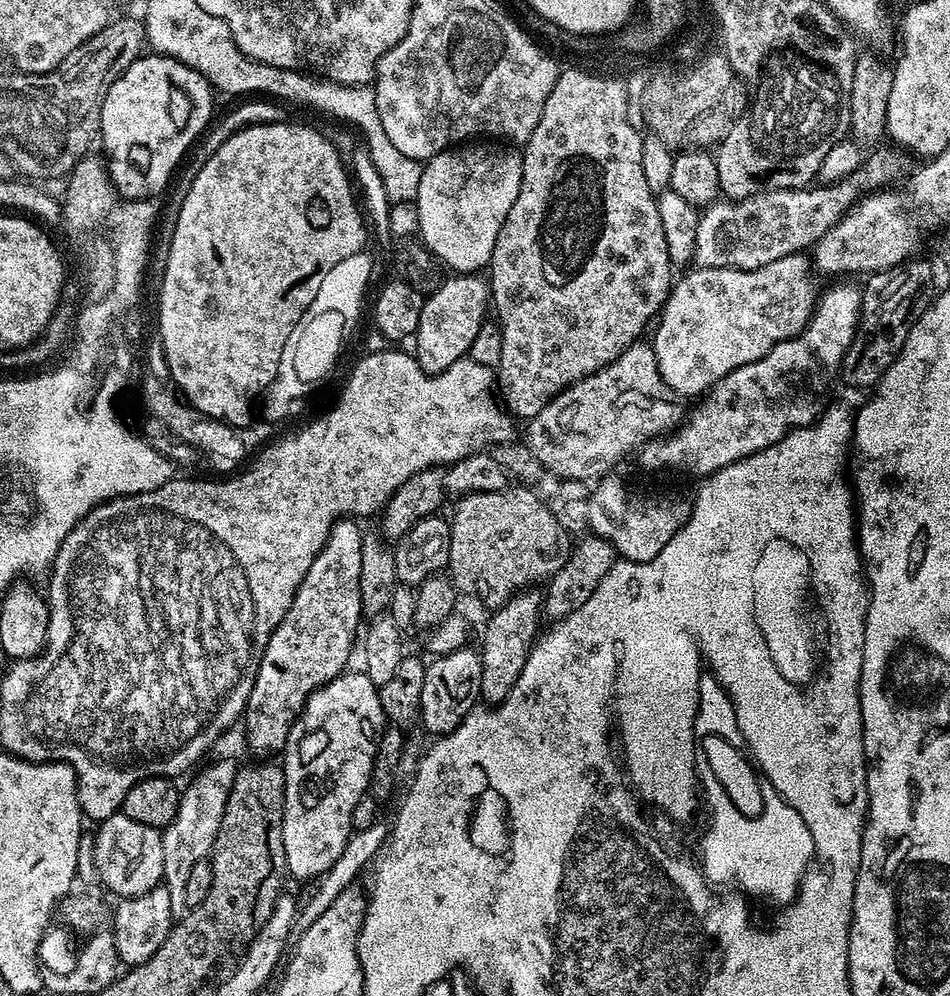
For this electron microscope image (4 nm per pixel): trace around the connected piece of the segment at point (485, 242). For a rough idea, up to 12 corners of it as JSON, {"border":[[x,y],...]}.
{"border":[[439,152],[418,182],[419,239],[456,274],[489,267],[523,155]]}

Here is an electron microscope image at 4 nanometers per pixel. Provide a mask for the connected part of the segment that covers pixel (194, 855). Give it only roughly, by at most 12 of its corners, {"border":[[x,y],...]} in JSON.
{"border":[[216,760],[183,789],[163,829],[172,915],[211,853],[238,764]]}

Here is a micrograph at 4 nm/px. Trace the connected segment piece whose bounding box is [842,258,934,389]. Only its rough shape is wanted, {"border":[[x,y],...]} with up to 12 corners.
{"border":[[932,264],[871,273],[843,379],[879,384],[934,299]]}

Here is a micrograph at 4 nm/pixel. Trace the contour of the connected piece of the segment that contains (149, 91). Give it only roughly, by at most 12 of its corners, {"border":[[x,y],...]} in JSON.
{"border":[[141,55],[98,140],[125,201],[161,195],[213,119],[214,89]]}

